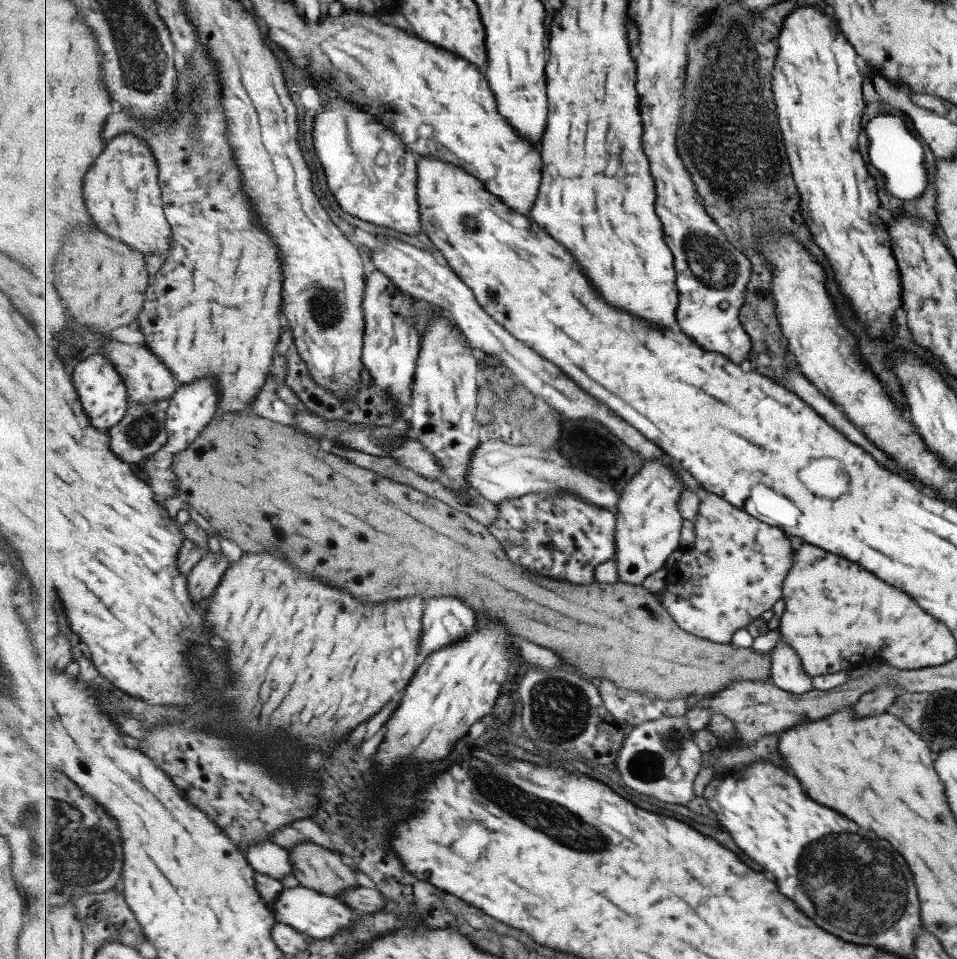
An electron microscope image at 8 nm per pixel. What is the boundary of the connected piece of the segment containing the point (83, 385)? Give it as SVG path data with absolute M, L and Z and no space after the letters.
M104 352L80 362L75 367L72 376L82 400L82 406L87 416L90 416L90 422L95 428L106 432L126 419L127 411L131 405L130 393L123 376L119 374L115 364L105 356Z

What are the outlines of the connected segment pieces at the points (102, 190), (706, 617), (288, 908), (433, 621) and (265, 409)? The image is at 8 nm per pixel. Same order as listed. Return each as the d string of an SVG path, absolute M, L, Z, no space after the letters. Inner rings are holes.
M125 131L120 136L109 141L105 146L102 156L87 174L83 190L85 190L86 204L91 217L101 231L109 233L111 237L131 245L133 249L137 249L137 251L141 251L145 255L157 252L159 255L163 253L167 258L169 249L173 245L171 239L174 238L174 233L166 217L163 191L161 183L159 183L160 166L152 150L150 146L147 146L147 142L139 138L136 133Z
M708 492L701 502L699 518L694 523L694 532L693 549L676 564L679 576L676 579L675 576L671 576L671 581L662 586L662 589L665 588L665 594L660 601L686 632L715 643L729 645L739 630L748 628L761 614L781 600L783 584L793 568L791 564L795 562L797 550L793 549L789 534L781 527L767 524L766 521L737 508L731 501L711 492ZM677 581L683 588L681 592L676 589Z
M301 884L293 888L283 889L279 899L271 908L275 914L277 923L293 926L295 930L304 933L309 938L324 939L335 937L341 928L351 927L357 916L357 910L345 905L341 899L321 894Z
M441 595L429 599L424 615L424 636L419 666L427 657L472 634L478 626L478 614L465 599Z
M265 386L259 391L259 395L253 399L250 409L257 416L279 422L282 425L295 426L295 428L299 425L295 422L293 407L281 400L279 394L269 386Z

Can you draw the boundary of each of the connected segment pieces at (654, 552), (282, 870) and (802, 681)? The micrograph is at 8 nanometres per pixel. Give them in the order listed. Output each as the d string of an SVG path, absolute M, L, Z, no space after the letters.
M655 457L645 462L640 471L630 479L620 495L616 510L617 571L619 582L635 585L665 567L669 556L681 547L681 530L685 519L679 512L679 500L685 490L685 479L673 463Z
M268 840L249 846L247 860L251 860L251 866L257 873L265 873L275 879L283 878L285 874L293 874L289 849Z
M781 634L778 644L772 650L773 683L789 692L803 694L811 689L810 677L803 671L803 661L791 644L788 644Z

